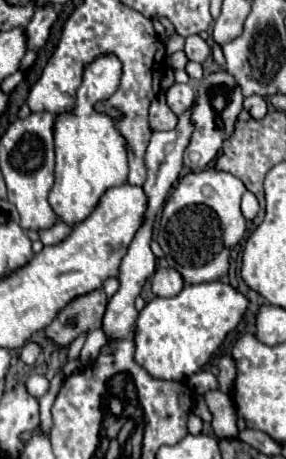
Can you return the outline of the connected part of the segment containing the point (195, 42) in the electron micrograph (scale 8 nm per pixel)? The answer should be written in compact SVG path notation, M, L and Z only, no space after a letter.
M190 35L186 39L186 47L184 47L186 55L190 61L198 61L198 63L204 63L210 55L210 45L208 41L204 41L200 35Z

